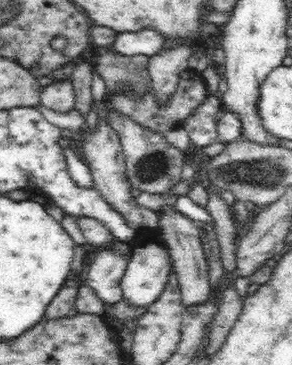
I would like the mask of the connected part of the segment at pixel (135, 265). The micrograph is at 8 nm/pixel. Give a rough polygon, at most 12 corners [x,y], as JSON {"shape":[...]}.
{"shape":[[160,241],[132,249],[123,300],[152,305],[172,271]]}

